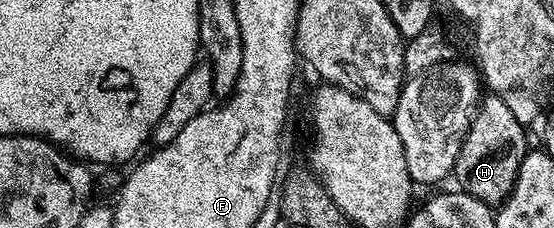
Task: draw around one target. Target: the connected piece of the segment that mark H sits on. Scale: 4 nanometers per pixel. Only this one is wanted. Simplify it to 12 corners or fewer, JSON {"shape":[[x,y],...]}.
{"shape":[[481,97],[458,152],[463,193],[499,207],[530,151],[525,123]]}

